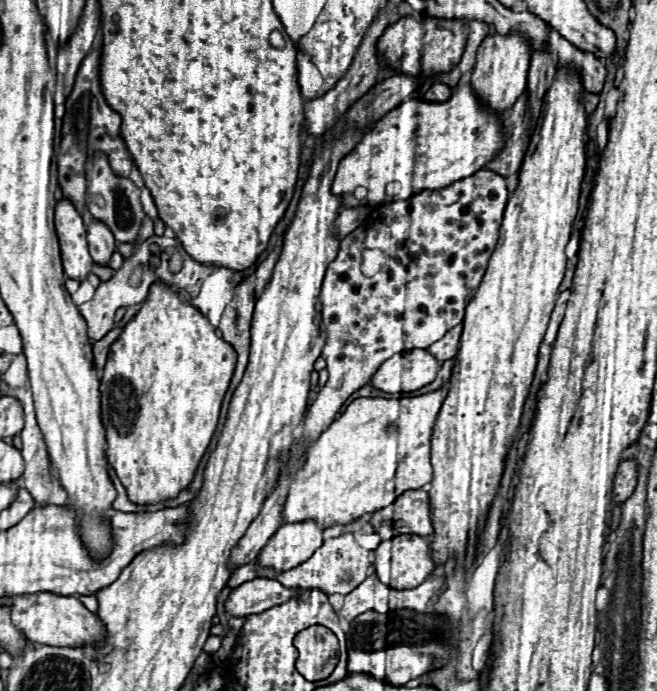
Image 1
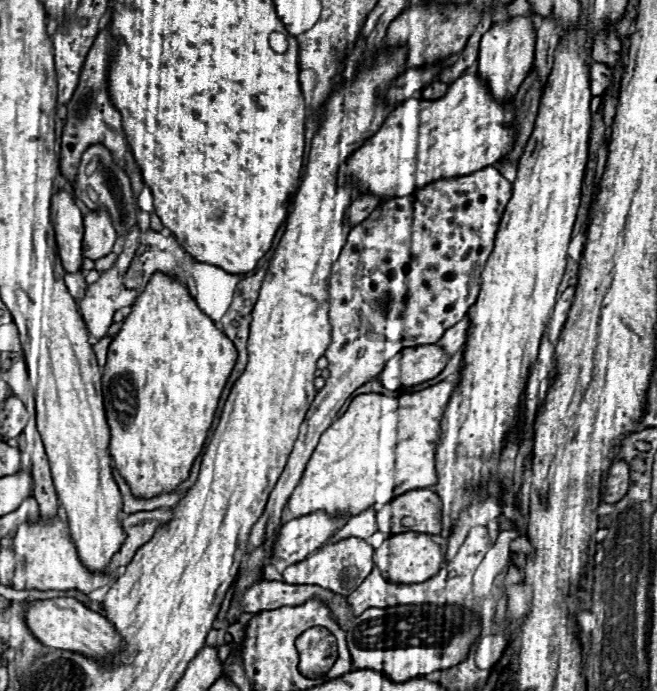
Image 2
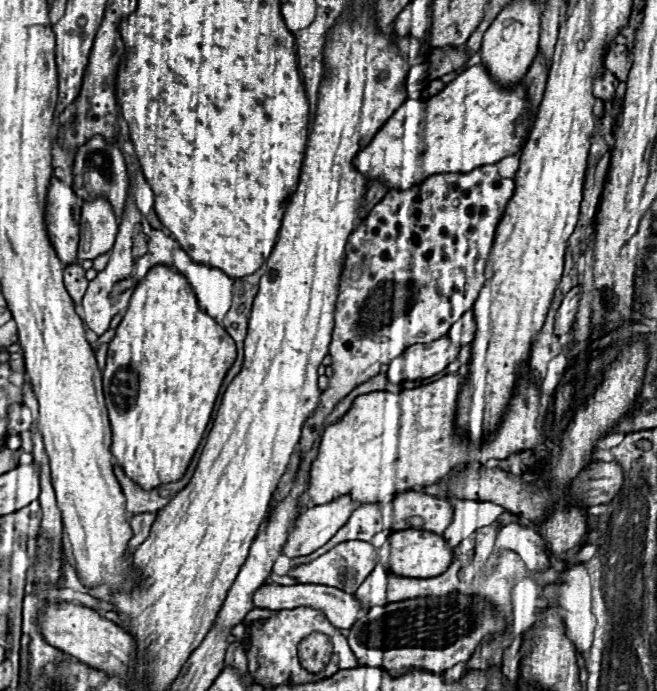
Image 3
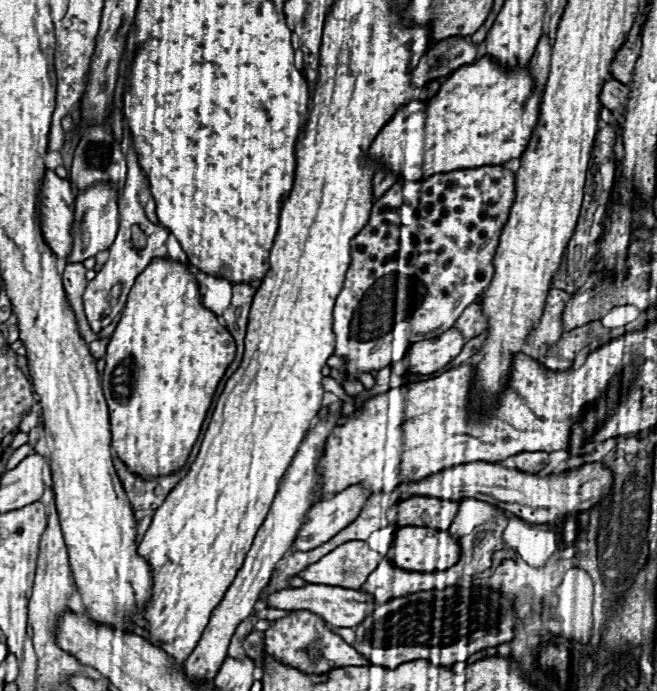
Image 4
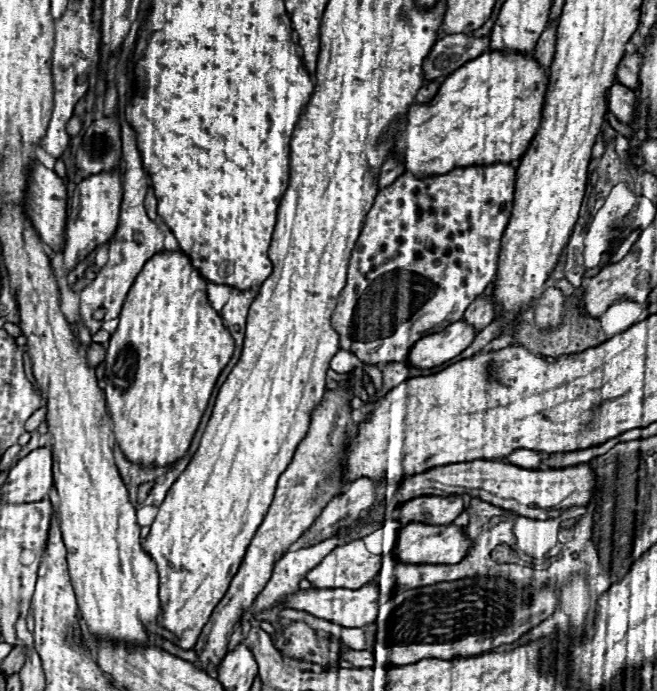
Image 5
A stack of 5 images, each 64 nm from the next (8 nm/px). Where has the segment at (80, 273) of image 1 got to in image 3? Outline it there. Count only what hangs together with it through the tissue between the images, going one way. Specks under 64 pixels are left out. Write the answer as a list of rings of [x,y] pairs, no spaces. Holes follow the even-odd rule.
[[[52,178],[48,188],[46,226],[62,264],[76,264],[80,240],[80,206],[72,188],[68,188],[56,178]]]

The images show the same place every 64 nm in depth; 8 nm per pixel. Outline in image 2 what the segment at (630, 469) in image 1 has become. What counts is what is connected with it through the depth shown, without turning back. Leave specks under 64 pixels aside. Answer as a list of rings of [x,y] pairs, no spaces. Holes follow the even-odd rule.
[[[616,460],[606,476],[606,488],[604,488],[604,502],[616,504],[620,502],[630,488],[630,468],[626,462]]]

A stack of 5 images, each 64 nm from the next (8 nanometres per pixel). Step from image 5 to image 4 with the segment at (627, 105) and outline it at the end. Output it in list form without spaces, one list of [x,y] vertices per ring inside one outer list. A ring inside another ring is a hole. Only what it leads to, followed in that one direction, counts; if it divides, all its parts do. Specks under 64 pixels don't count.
[[[612,76],[604,82],[602,90],[600,90],[600,102],[602,106],[606,106],[608,110],[618,110],[624,112],[626,100],[628,100],[628,88],[624,84],[620,84],[618,80],[614,80]]]

